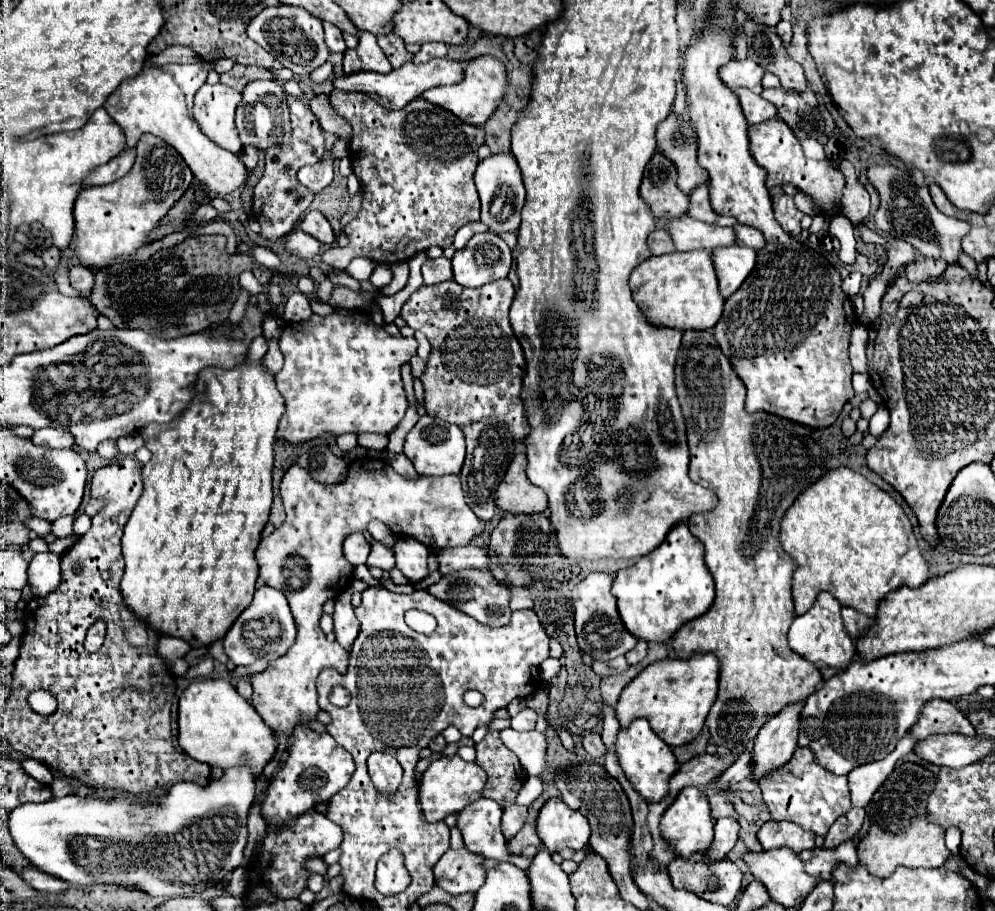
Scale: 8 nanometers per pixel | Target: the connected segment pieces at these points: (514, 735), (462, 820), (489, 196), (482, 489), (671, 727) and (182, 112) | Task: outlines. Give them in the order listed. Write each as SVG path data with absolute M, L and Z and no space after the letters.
M513 728L501 730L503 744L513 750L521 762L521 766L527 770L529 776L541 776L549 766L549 754L547 754L547 740L545 734L531 730L531 732L515 732Z
M479 798L463 808L457 814L457 828L463 834L465 848L486 859L513 863L525 871L532 859L511 856L507 852L507 840L501 834L501 814L503 810L499 804L489 798Z
M491 154L489 158L481 160L475 172L475 186L479 190L481 198L481 222L489 228L493 234L503 232L517 232L521 224L521 208L525 200L525 188L521 182L519 166L513 158L513 154Z
M485 418L473 424L463 426L463 434L467 440L467 458L465 464L461 468L461 482L463 482L463 492L465 492L465 500L467 504L473 508L475 516L479 516L479 520L483 522L491 522L491 518L495 516L495 488L499 486L501 476L507 472L509 462L515 456L515 442L509 434L509 430L505 428L505 424L501 420L493 420L493 418Z
M695 654L687 660L663 658L639 672L621 692L617 702L617 718L627 728L635 718L647 718L651 728L669 746L681 746L701 734L711 704L719 688L719 660L713 654Z
M168 64L163 67L147 67L139 76L129 78L117 86L117 90L107 98L105 110L107 114L121 126L127 136L127 146L133 148L143 132L149 132L167 144L171 144L191 168L193 176L203 182L207 188L225 196L243 186L247 180L247 168L239 160L237 154L231 154L219 148L213 140L209 140L199 124L193 120L193 96L205 84L207 72L201 64Z

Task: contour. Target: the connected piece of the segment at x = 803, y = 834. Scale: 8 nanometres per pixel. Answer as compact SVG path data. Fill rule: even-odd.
M775 820L765 822L761 826L757 838L759 838L763 850L787 846L795 852L801 852L801 850L813 850L815 848L815 834L803 830L797 824L791 824L787 820L783 820L783 822L775 822Z

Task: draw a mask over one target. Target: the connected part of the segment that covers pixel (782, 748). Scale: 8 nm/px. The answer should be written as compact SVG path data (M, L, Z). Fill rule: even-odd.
M789 704L783 712L775 714L757 734L753 744L753 778L759 780L767 772L789 762L797 748L799 716L803 704Z

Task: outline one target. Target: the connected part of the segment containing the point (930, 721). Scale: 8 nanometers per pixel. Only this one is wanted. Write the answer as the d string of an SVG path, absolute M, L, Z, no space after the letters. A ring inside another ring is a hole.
M929 700L923 706L919 722L911 728L911 736L915 742L925 740L933 734L949 734L949 732L961 732L967 736L973 736L975 730L967 716L957 710L951 702L947 700Z

